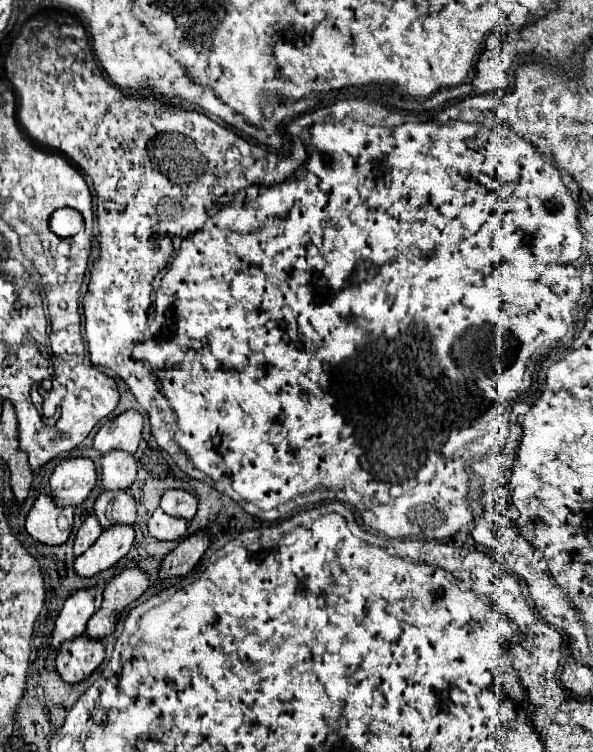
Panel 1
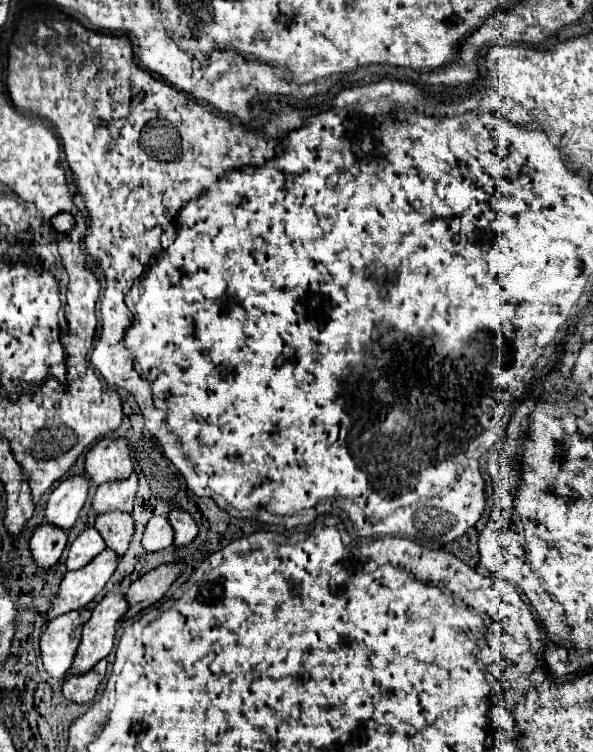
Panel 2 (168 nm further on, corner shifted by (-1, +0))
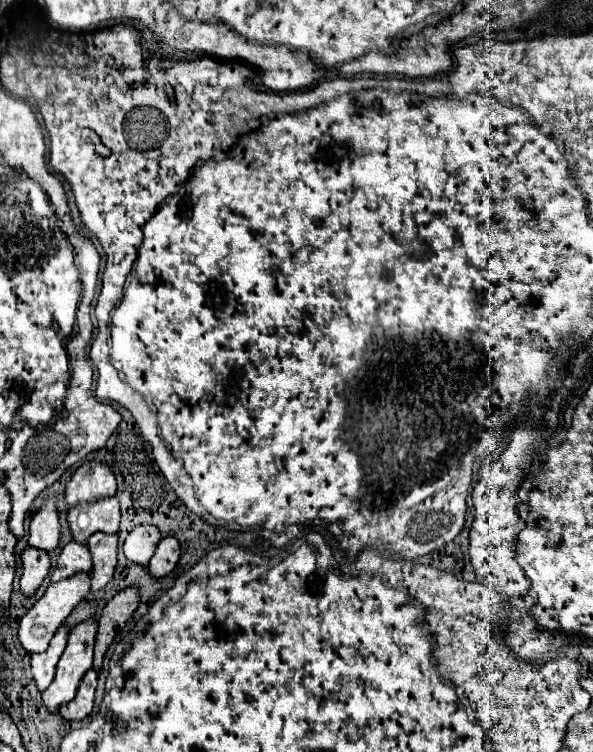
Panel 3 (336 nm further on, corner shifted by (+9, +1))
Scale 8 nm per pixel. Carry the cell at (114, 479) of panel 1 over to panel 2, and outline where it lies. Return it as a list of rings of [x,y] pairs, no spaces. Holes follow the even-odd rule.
[[[130,475],[130,479],[122,479],[122,483],[102,483],[92,501],[92,509],[96,513],[104,511],[132,511],[134,495],[136,495],[138,479]]]

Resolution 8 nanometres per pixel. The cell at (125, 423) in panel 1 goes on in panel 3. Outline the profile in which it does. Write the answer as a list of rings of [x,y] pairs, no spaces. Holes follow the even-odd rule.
[[[82,464],[66,484],[64,500],[68,510],[80,502],[98,502],[116,494],[116,478],[106,464]]]

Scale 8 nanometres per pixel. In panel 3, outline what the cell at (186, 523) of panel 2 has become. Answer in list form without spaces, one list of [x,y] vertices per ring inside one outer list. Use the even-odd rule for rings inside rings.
[[[162,538],[150,564],[148,564],[148,574],[152,578],[162,578],[166,574],[170,574],[180,558],[180,544],[176,538]]]

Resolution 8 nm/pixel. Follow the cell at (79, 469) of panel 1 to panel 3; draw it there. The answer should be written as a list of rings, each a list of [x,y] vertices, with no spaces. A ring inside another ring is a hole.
[[[48,500],[42,510],[38,510],[30,522],[28,544],[38,550],[52,552],[60,540],[60,522],[54,508],[54,500]]]

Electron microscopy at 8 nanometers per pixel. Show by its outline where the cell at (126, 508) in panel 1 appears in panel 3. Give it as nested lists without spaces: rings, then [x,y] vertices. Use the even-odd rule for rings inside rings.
[[[92,534],[88,540],[88,550],[92,554],[92,580],[90,580],[90,590],[98,592],[104,588],[116,568],[116,546],[118,546],[118,536],[108,536],[108,534]]]

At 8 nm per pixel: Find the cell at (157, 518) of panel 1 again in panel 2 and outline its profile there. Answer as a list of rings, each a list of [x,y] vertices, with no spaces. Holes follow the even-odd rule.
[[[152,517],[148,521],[144,537],[142,537],[142,545],[148,553],[174,545],[174,529],[166,517]]]

